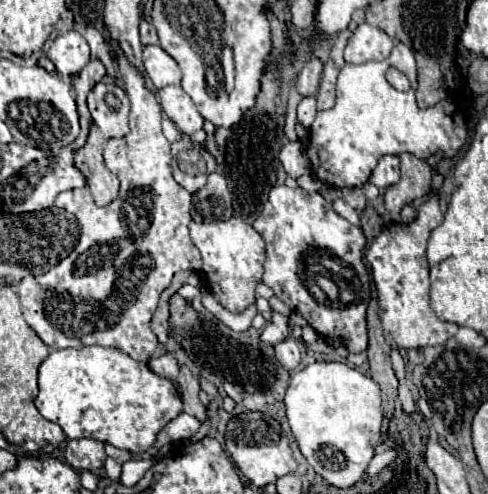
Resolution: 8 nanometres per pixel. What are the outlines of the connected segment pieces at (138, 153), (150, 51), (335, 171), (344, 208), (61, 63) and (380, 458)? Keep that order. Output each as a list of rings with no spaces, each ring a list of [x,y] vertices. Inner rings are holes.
[[[110,37],[110,45],[118,57],[120,73],[126,85],[126,93],[130,99],[130,133],[124,139],[110,139],[104,147],[104,161],[114,165],[110,167],[112,173],[120,179],[120,195],[106,207],[98,207],[90,199],[90,191],[72,189],[64,191],[56,199],[56,207],[64,207],[66,211],[74,213],[82,225],[80,241],[76,249],[62,259],[56,267],[40,277],[24,277],[20,281],[20,305],[26,323],[40,335],[40,339],[54,351],[74,347],[80,349],[82,345],[102,345],[114,347],[136,361],[146,363],[154,349],[158,347],[158,339],[150,329],[150,319],[154,315],[156,303],[160,293],[170,285],[172,275],[182,269],[200,271],[202,259],[196,245],[190,241],[190,205],[192,195],[180,187],[172,177],[172,157],[170,157],[170,143],[162,133],[160,119],[162,109],[146,85],[146,79],[138,75],[138,71],[130,65],[124,57],[120,45]]]
[[[160,45],[144,47],[142,61],[148,73],[148,79],[156,89],[162,89],[166,85],[180,85],[180,79],[182,79],[180,67]]]
[[[396,43],[390,57],[384,61],[368,61],[362,65],[346,63],[336,81],[336,105],[328,111],[318,111],[314,123],[310,125],[306,153],[312,165],[312,173],[322,183],[334,187],[364,185],[366,197],[373,199],[379,195],[379,189],[366,181],[372,169],[378,165],[380,157],[400,155],[404,151],[420,159],[428,159],[434,153],[454,157],[468,137],[464,114],[454,104],[448,104],[452,102],[450,99],[443,99],[430,109],[420,109],[416,105],[414,89],[416,61],[412,49],[404,43]],[[390,67],[402,71],[410,79],[410,91],[396,91],[384,79],[384,73]]]
[[[336,199],[336,201],[334,201],[334,211],[336,211],[338,215],[342,215],[344,219],[348,219],[352,225],[360,225],[358,213],[356,213],[348,203],[344,203],[342,199]]]
[[[68,31],[52,41],[46,55],[56,65],[60,75],[72,77],[80,73],[82,67],[90,61],[90,47],[80,33]]]
[[[390,448],[381,454],[375,454],[367,467],[366,475],[373,476],[378,474],[385,467],[390,465],[396,457],[397,451],[395,448]]]

